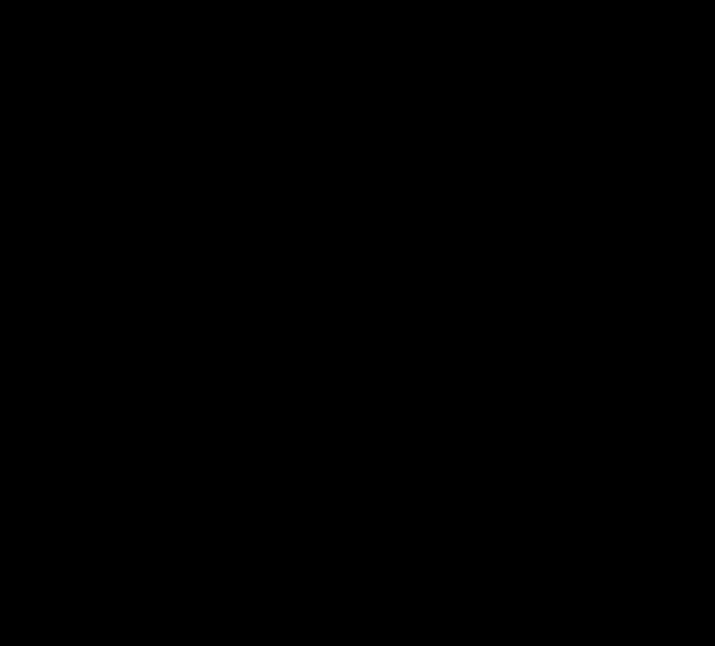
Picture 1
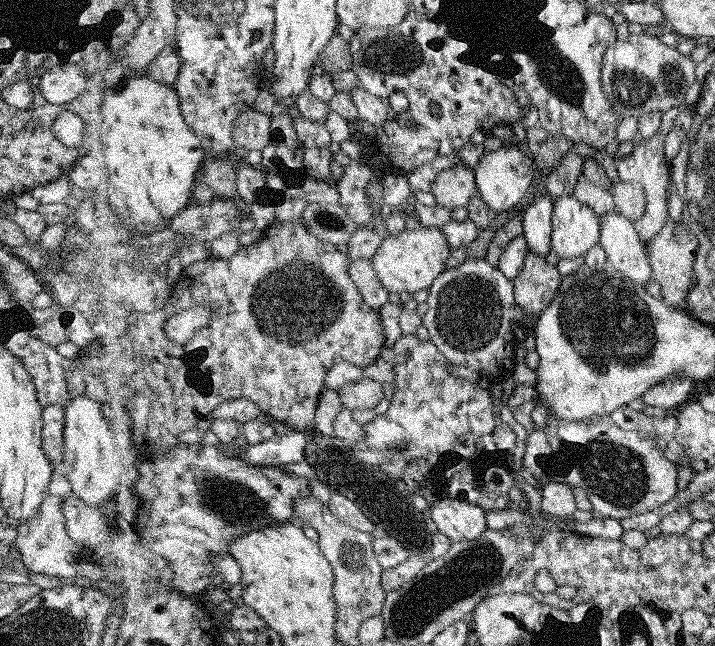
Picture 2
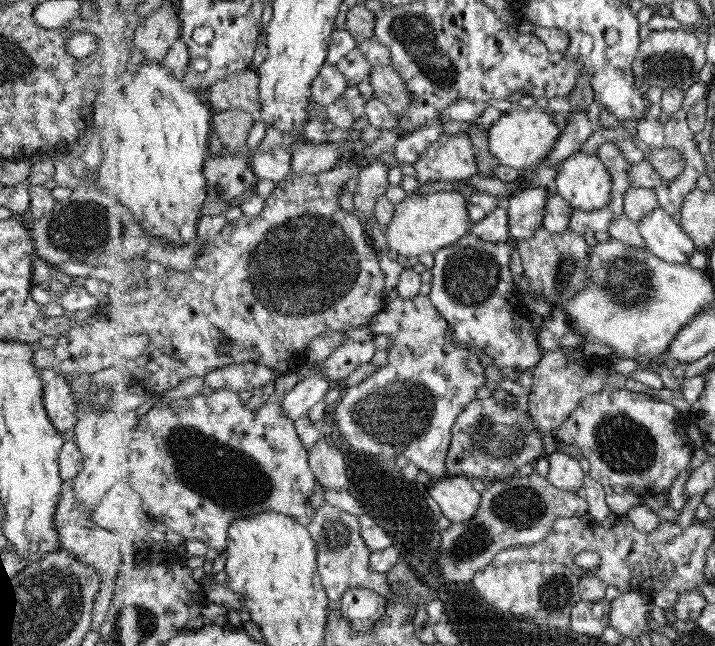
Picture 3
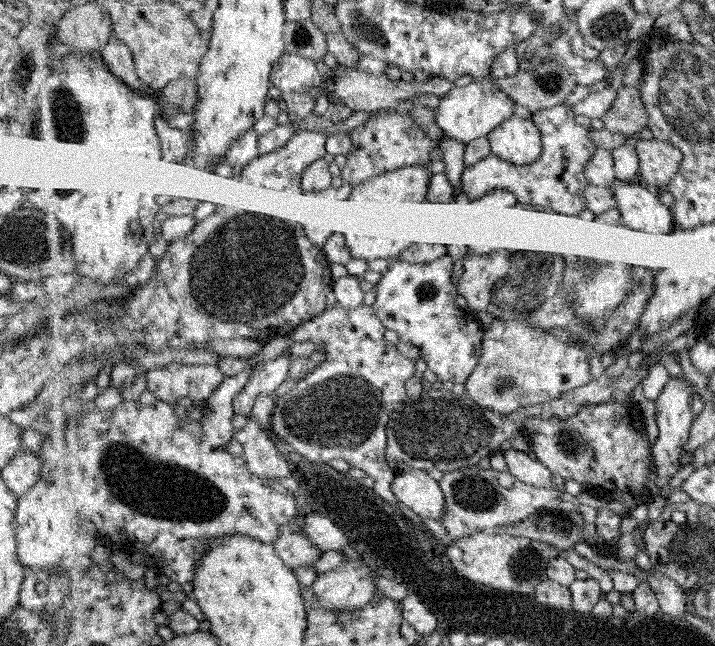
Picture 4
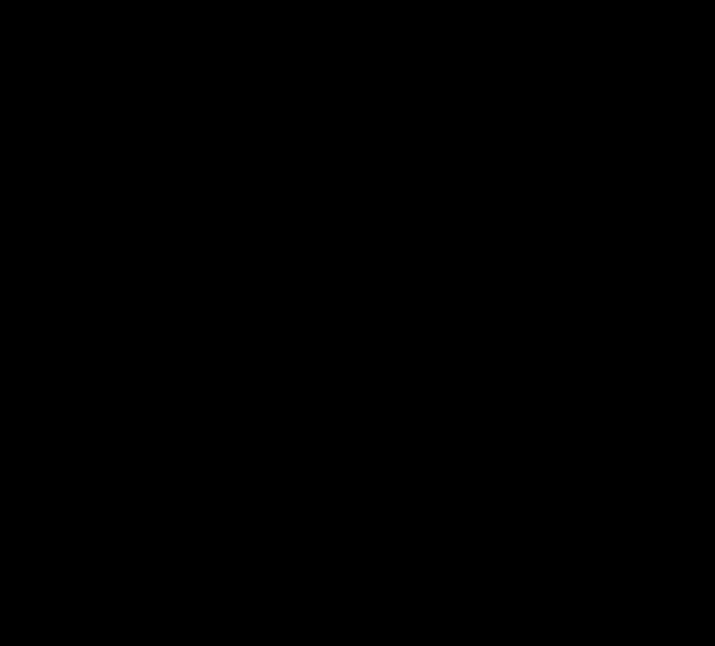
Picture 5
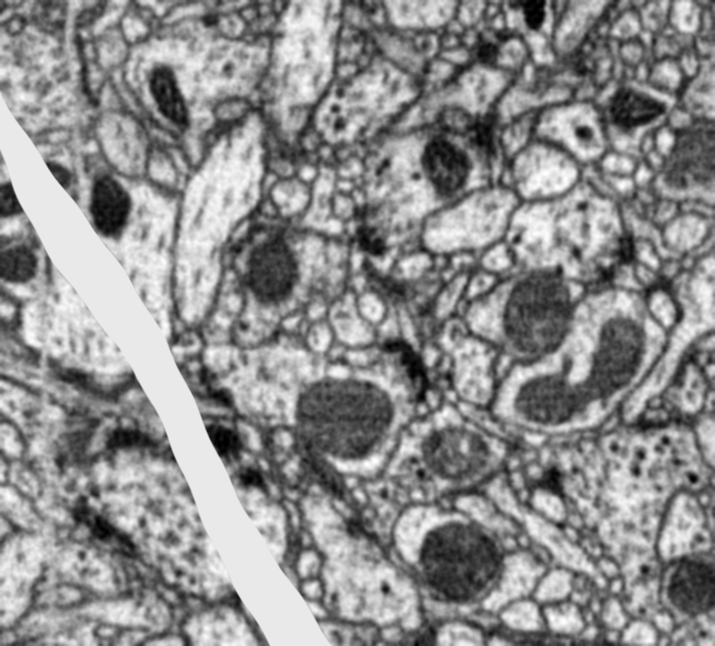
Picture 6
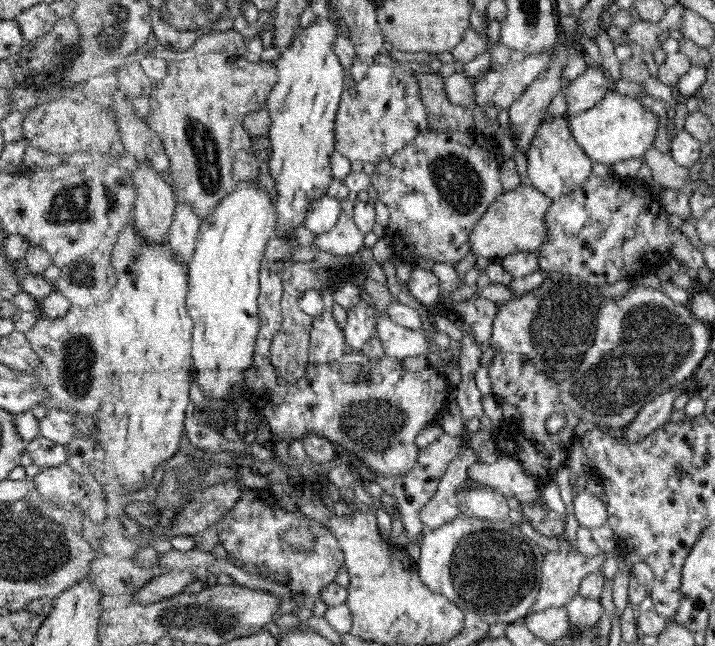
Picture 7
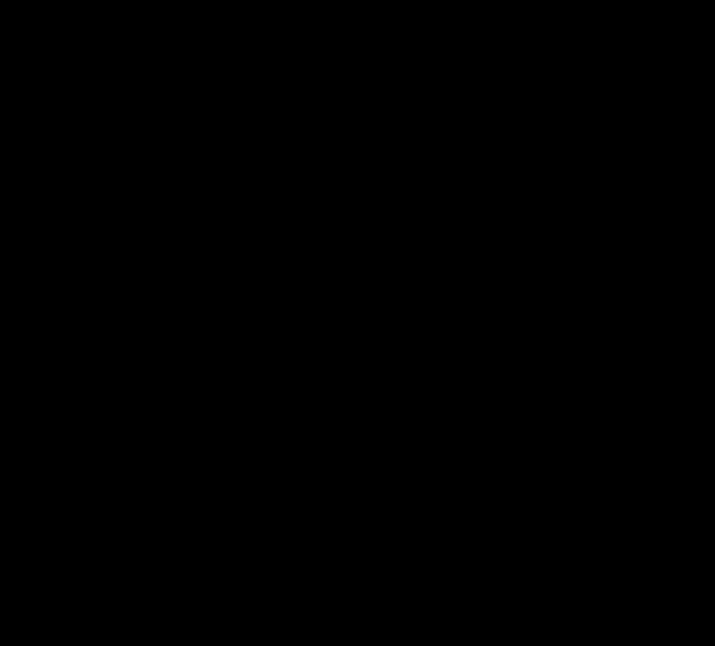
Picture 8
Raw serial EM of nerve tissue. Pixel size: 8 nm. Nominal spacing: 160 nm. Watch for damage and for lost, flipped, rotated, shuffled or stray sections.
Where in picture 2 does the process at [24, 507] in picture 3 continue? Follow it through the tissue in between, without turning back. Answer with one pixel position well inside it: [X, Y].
[4, 413]

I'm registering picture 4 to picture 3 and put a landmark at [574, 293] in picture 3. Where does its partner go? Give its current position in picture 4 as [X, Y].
[521, 290]

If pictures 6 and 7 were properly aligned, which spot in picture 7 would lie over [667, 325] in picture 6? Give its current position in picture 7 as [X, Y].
[696, 318]

